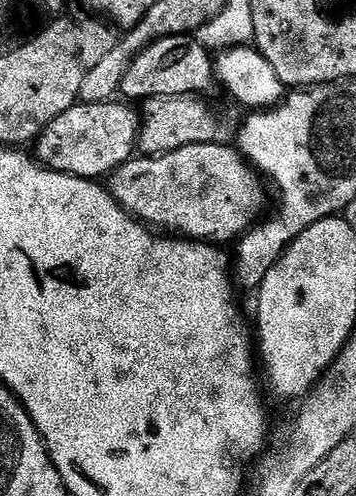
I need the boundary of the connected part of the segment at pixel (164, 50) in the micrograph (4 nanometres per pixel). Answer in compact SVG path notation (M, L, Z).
M169 35L147 45L126 67L120 91L127 100L159 99L161 95L198 95L215 86L211 52L190 35Z

